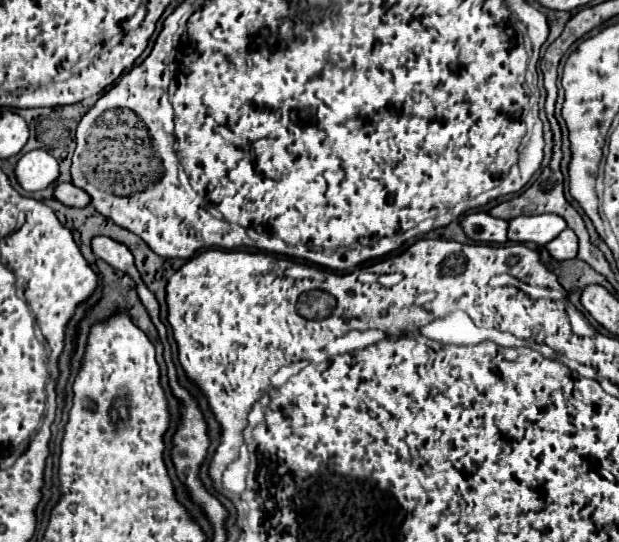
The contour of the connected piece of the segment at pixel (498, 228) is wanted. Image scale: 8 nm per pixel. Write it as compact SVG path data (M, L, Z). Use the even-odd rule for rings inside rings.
M476 212L466 218L462 218L462 228L466 236L474 242L486 242L486 244L506 244L506 232L508 222L490 216L488 212Z

